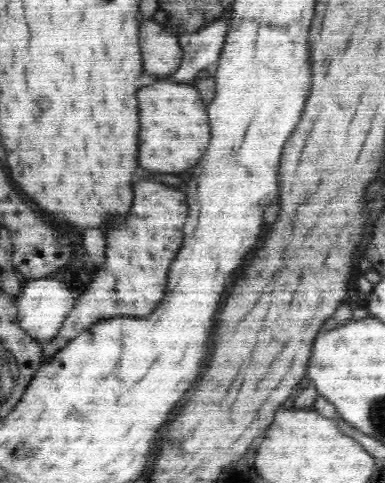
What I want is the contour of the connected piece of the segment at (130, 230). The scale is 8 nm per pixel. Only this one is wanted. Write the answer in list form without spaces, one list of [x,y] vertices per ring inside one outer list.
[[[140,181],[134,185],[134,205],[124,223],[114,225],[106,233],[106,261],[96,271],[94,281],[77,298],[76,305],[68,313],[56,338],[43,343],[44,364],[62,347],[100,319],[108,317],[144,317],[150,315],[160,299],[166,295],[166,275],[172,259],[182,247],[182,227],[188,217],[186,195],[178,189],[162,185],[158,181]]]

